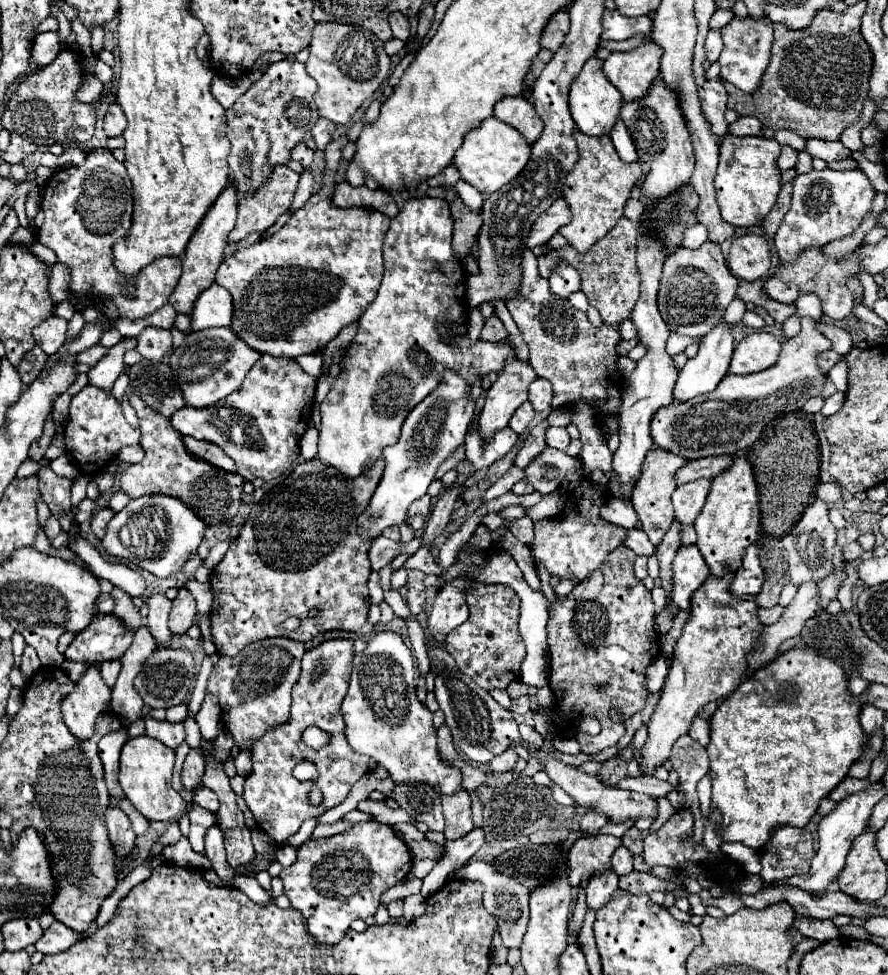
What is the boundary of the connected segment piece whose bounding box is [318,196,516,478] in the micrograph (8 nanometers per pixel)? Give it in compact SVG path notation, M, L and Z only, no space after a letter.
M414 198L408 200L400 214L390 222L384 238L384 278L376 300L364 310L358 320L358 332L348 346L344 370L334 380L328 396L320 404L322 424L318 442L318 460L336 468L344 476L358 476L370 468L386 446L398 442L402 422L406 416L438 388L446 370L454 370L470 386L490 372L500 374L508 358L516 356L516 346L510 336L500 342L472 342L468 334L460 334L458 344L448 342L442 334L448 326L466 322L466 270L452 250L454 218L450 204L442 198Z

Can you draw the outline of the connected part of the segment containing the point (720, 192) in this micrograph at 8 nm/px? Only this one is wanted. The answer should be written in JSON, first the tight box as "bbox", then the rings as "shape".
{"bbox":[714,134,780,228],"shape":[[[726,134],[720,142],[720,166],[714,180],[718,206],[722,218],[732,226],[750,228],[762,224],[768,212],[774,208],[780,192],[780,174],[776,168],[776,158],[780,154],[780,144],[762,136],[732,136]]]}

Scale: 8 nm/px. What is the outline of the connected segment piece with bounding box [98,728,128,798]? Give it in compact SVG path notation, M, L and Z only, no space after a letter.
M122 728L120 732L110 732L106 734L100 742L98 742L98 754L102 758L104 764L104 780L108 786L108 792L112 798L124 798L122 788L118 786L118 760L120 760L120 748L124 746L124 742L128 740L128 732L126 728Z

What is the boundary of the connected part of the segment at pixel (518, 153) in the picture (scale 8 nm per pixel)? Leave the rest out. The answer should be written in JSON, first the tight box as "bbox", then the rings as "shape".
{"bbox":[454,116,530,194],"shape":[[[492,116],[482,120],[478,128],[466,132],[462,146],[454,156],[454,166],[460,172],[462,180],[472,184],[478,192],[492,194],[494,190],[502,188],[512,178],[516,178],[520,170],[526,166],[528,158],[530,158],[530,146],[524,140],[524,136]]]}

